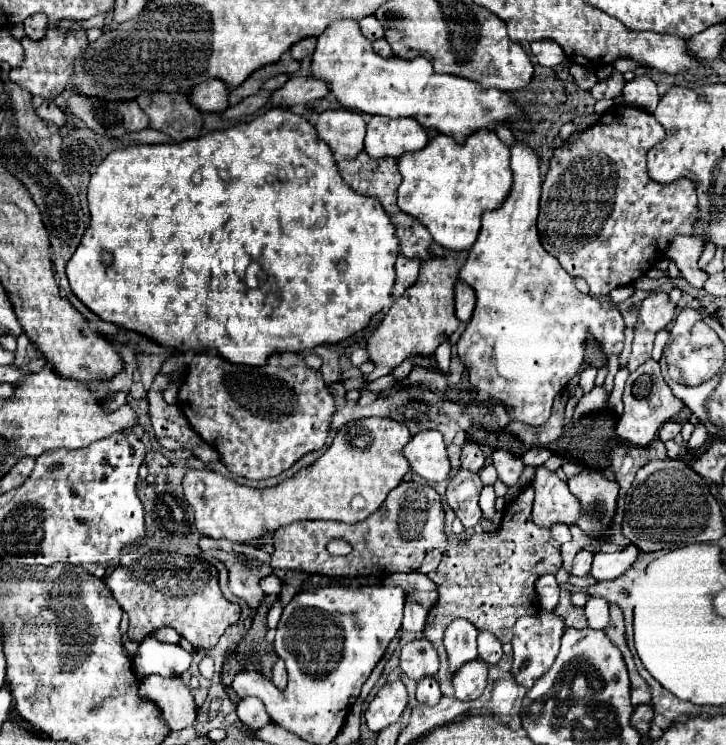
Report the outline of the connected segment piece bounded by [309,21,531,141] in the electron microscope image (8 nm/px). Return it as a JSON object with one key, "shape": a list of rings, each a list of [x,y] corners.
{"shape":[[[357,21],[331,23],[317,37],[317,47],[311,55],[309,75],[327,83],[329,93],[347,107],[369,115],[385,115],[389,119],[415,117],[423,127],[433,127],[439,133],[465,141],[477,129],[493,129],[495,123],[515,123],[517,129],[529,131],[523,113],[511,103],[507,93],[499,89],[481,89],[481,85],[463,77],[441,75],[433,71],[429,59],[385,59],[371,49],[371,41],[359,31]]]}

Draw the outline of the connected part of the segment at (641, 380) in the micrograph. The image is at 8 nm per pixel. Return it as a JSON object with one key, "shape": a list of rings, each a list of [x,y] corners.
{"shape":[[[649,359],[647,363],[643,363],[637,371],[633,371],[625,383],[625,393],[623,393],[623,413],[617,421],[617,431],[615,431],[615,437],[621,439],[621,441],[627,441],[631,445],[637,445],[637,447],[645,447],[649,445],[659,429],[663,427],[665,421],[669,421],[671,417],[675,417],[683,407],[685,403],[673,395],[673,391],[669,391],[669,385],[665,383],[663,375],[661,375],[661,369],[659,369],[659,363]]]}

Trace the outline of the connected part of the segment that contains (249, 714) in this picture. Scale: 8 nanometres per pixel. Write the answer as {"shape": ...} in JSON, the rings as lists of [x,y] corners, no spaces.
{"shape":[[[255,697],[241,699],[237,705],[237,715],[243,721],[243,725],[249,729],[261,729],[267,723],[271,723],[271,719],[263,707],[263,701],[255,699]]]}

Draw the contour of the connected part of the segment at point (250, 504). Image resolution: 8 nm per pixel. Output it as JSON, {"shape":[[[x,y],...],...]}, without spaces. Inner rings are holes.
{"shape":[[[389,417],[359,419],[357,431],[339,431],[325,453],[309,467],[297,471],[291,479],[269,489],[239,485],[211,469],[189,469],[183,477],[185,499],[195,511],[195,525],[201,535],[213,539],[231,539],[253,543],[255,537],[269,529],[303,521],[331,519],[341,523],[357,523],[367,519],[387,493],[403,481],[409,463],[401,447],[411,439],[409,429]]]}

